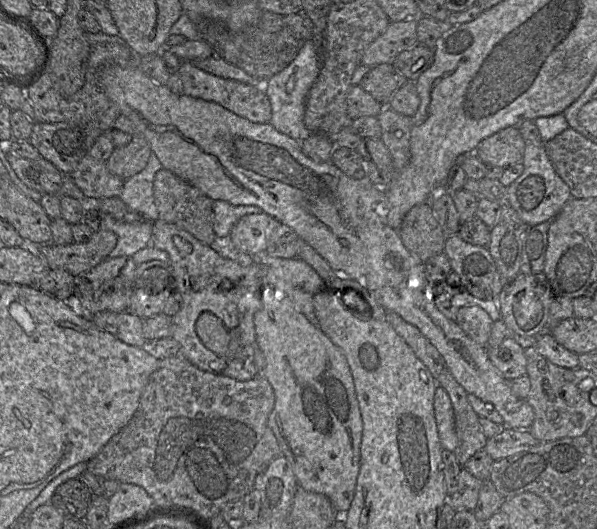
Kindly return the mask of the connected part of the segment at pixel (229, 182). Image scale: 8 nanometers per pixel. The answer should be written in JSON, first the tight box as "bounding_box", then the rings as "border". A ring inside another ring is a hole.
{"bounding_box":[98,65,534,430],"border":[[[108,65],[103,67],[98,74],[98,82],[106,95],[117,105],[121,114],[128,117],[134,125],[136,132],[141,133],[148,141],[152,153],[159,159],[162,168],[171,171],[179,178],[189,182],[198,188],[203,194],[212,200],[223,200],[232,205],[254,205],[259,207],[262,212],[268,214],[275,220],[291,228],[297,237],[309,246],[311,246],[338,274],[346,278],[358,281],[364,286],[375,300],[387,311],[398,314],[404,321],[415,326],[421,334],[437,349],[444,360],[446,369],[451,373],[454,379],[465,389],[467,394],[473,394],[485,403],[491,403],[503,418],[503,425],[515,430],[529,430],[534,422],[534,411],[526,399],[517,397],[497,371],[488,357],[487,349],[473,341],[456,323],[456,321],[447,318],[436,307],[434,302],[434,283],[429,282],[426,277],[425,263],[411,253],[403,244],[398,230],[384,224],[384,218],[378,214],[380,202],[385,202],[385,188],[373,185],[367,177],[364,179],[354,179],[347,176],[331,162],[315,162],[307,157],[301,149],[299,140],[293,139],[286,134],[277,131],[271,124],[254,123],[246,118],[236,115],[230,110],[224,108],[218,103],[206,101],[199,98],[193,98],[185,94],[174,94],[166,85],[161,85],[146,75],[137,67],[123,68],[118,65]],[[410,273],[423,273],[426,281],[425,285],[418,289],[407,287],[407,280]]]}

